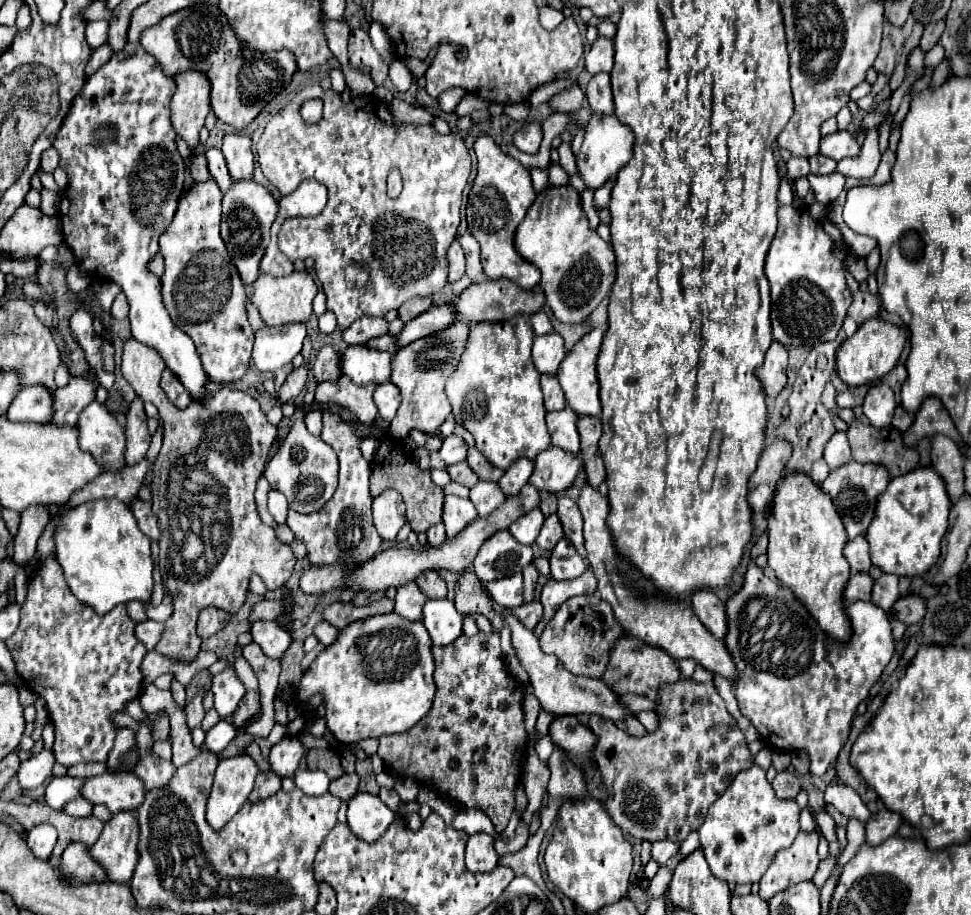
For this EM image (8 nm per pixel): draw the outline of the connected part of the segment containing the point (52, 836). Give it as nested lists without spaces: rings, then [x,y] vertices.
[[[51,824],[33,826],[25,834],[25,842],[39,860],[49,860],[53,848],[55,848],[55,842],[57,842],[57,830]]]

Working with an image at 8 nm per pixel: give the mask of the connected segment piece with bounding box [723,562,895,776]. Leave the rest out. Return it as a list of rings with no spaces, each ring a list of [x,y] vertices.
[[[751,562],[741,590],[727,598],[725,614],[729,628],[723,644],[731,652],[731,658],[739,670],[739,678],[735,680],[735,696],[741,714],[755,724],[767,744],[773,744],[779,750],[791,748],[805,752],[811,762],[809,774],[823,776],[847,742],[857,706],[867,698],[871,686],[877,682],[895,652],[887,612],[871,602],[847,604],[845,614],[851,622],[853,636],[847,642],[831,640],[831,636],[817,626],[809,610],[803,606],[803,602],[799,602],[799,598],[795,598],[795,594],[791,594],[791,590],[783,588],[773,574]]]

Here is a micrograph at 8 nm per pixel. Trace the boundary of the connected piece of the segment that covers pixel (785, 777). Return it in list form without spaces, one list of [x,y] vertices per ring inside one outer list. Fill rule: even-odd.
[[[779,772],[773,780],[773,790],[783,800],[793,800],[799,794],[799,780],[791,772]]]

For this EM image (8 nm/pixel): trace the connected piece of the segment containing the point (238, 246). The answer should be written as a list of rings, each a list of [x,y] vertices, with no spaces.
[[[255,180],[233,182],[231,190],[223,196],[223,218],[221,218],[221,238],[231,254],[239,276],[245,286],[251,286],[259,276],[259,262],[265,254],[269,242],[271,224],[277,218],[277,200],[269,194],[269,190]]]

